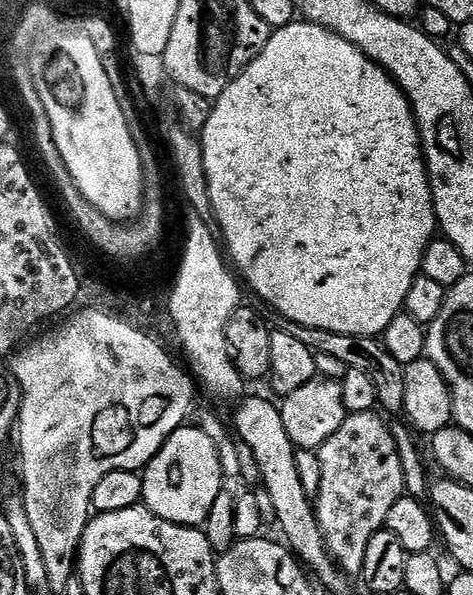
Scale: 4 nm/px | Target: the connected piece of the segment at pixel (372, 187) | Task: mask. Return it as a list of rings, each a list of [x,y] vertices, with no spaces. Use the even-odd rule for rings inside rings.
[[[295,22],[283,28],[275,28],[270,33],[268,46],[264,46],[258,57],[226,87],[224,94],[213,101],[208,122],[200,133],[200,141],[208,194],[211,195],[214,216],[223,230],[225,251],[241,279],[246,284],[250,283],[251,290],[264,303],[271,304],[282,315],[283,321],[291,320],[300,326],[328,330],[332,334],[381,337],[388,322],[392,322],[392,318],[405,309],[408,290],[412,290],[412,282],[416,282],[420,275],[424,254],[439,231],[418,123],[414,121],[409,98],[390,74],[352,42],[324,26]]]

